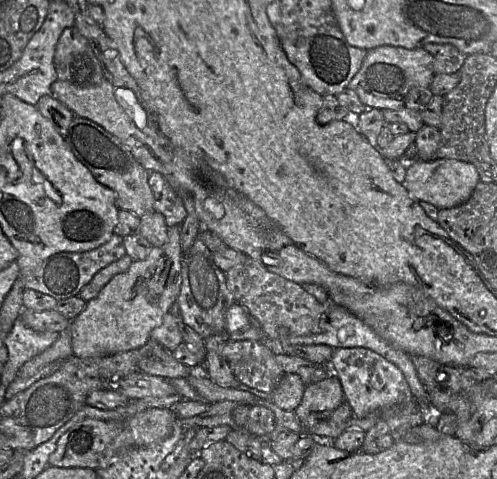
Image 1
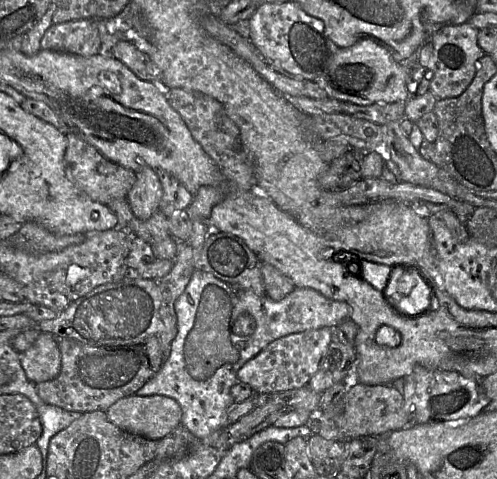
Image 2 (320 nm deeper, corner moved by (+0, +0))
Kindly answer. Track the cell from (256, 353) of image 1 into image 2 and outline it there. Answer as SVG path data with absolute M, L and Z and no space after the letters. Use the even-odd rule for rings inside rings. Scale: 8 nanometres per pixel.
M323 327L293 333L271 342L248 360L237 372L237 379L248 384L256 394L276 393L301 388L317 372L323 356L334 336L334 329Z

